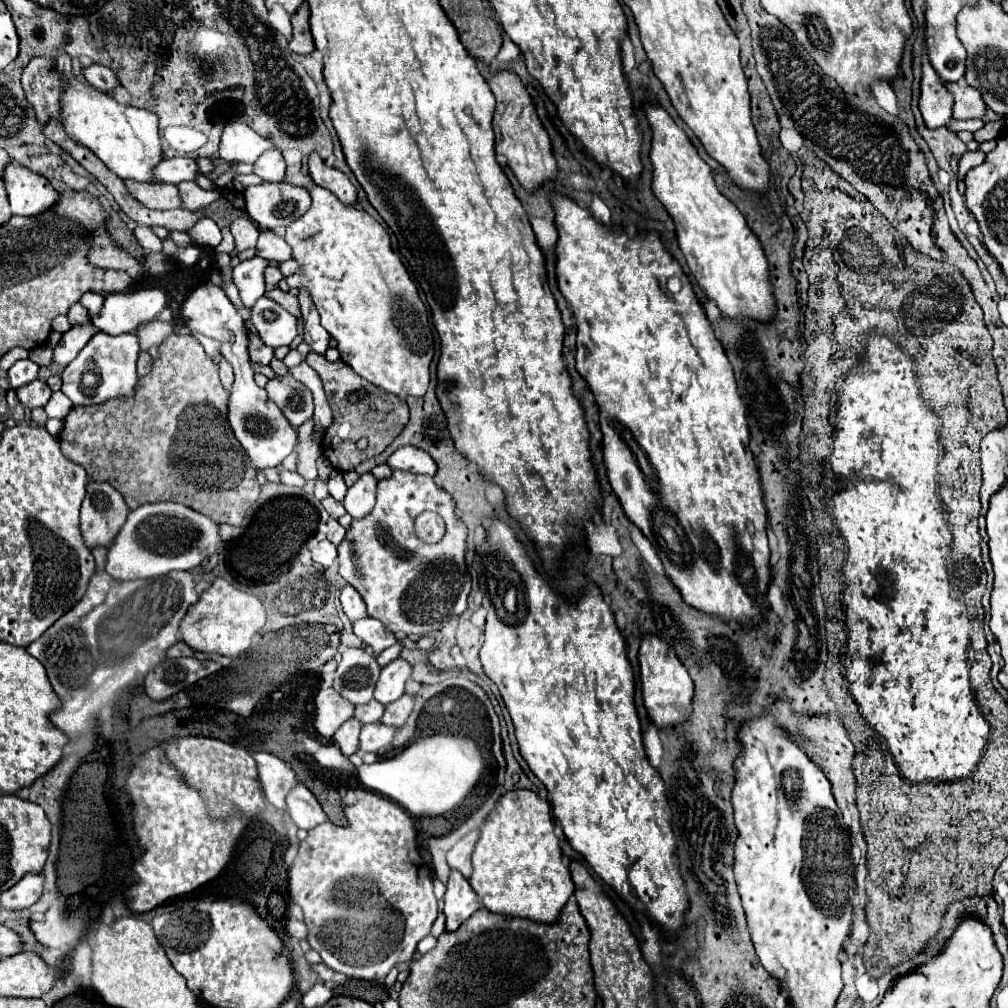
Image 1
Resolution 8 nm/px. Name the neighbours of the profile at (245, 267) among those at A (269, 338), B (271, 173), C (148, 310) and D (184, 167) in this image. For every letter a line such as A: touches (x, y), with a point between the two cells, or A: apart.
A: touches (256, 301)
B: apart
C: apart
D: apart

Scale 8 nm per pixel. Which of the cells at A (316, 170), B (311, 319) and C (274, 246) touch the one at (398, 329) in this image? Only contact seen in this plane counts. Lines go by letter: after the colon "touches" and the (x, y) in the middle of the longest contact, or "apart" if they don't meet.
A: touches (334, 194)
B: touches (317, 311)
C: touches (288, 244)

